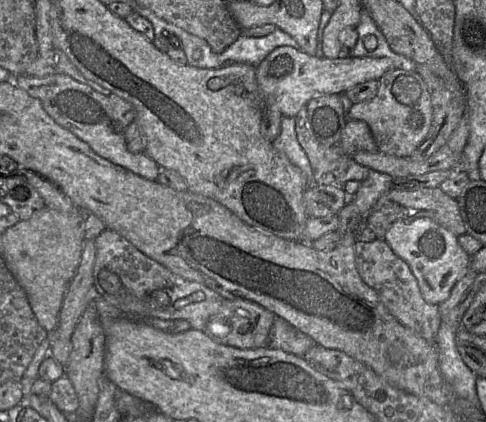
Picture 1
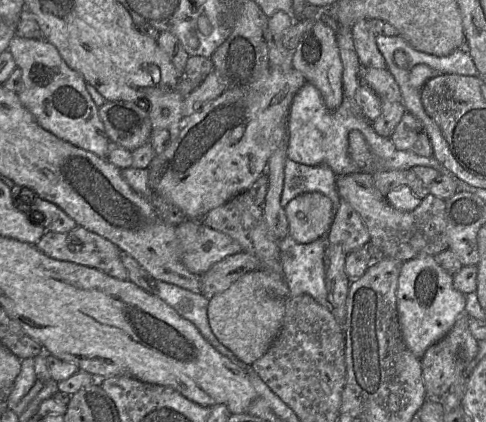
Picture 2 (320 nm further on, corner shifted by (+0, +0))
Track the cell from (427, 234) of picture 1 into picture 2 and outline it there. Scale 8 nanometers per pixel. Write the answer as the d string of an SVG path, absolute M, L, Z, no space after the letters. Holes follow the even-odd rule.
M419 255L403 263L396 290L397 312L402 336L407 348L419 359L426 350L441 340L464 313L466 296L453 287L453 276L441 268L432 255Z

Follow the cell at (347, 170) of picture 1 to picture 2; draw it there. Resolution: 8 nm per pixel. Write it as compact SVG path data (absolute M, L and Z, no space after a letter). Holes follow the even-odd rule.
M343 199L326 235L326 241L328 245L340 245L347 254L370 245L370 235L366 225L359 214Z

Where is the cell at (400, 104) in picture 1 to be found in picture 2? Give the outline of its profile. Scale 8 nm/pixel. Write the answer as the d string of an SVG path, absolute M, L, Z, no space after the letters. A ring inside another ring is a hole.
M409 112L403 115L389 139L398 150L422 157L433 156L432 145L423 123Z

